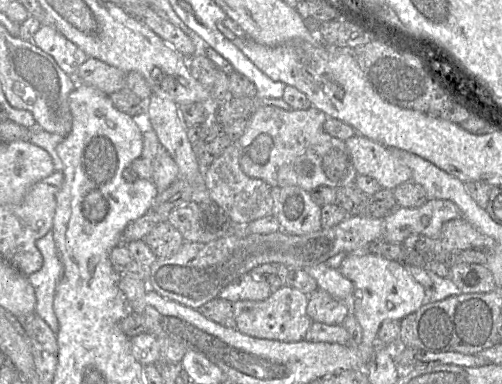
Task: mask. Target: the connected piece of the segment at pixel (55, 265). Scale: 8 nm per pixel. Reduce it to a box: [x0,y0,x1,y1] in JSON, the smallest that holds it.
[27,231,63,334]

